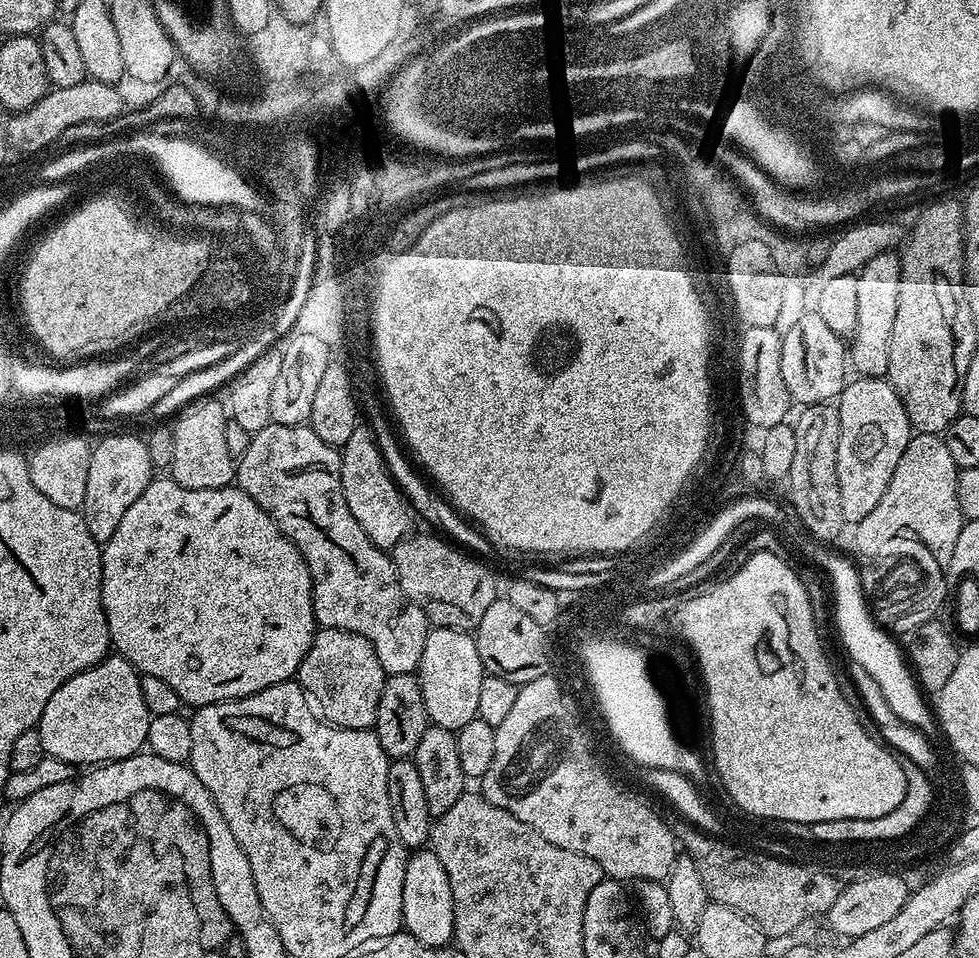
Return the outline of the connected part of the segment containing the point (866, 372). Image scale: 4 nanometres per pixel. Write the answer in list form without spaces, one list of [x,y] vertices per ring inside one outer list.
[[[895,251],[883,252],[860,271],[855,273],[858,282],[858,326],[850,337],[850,364],[860,376],[887,377],[890,362],[890,333],[894,330],[894,313],[898,310],[898,282],[900,281],[900,257]]]

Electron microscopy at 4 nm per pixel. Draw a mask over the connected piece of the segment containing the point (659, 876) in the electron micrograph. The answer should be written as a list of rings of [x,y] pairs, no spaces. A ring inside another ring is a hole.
[[[555,675],[539,676],[519,685],[518,699],[506,713],[502,726],[495,728],[494,758],[490,770],[480,777],[479,791],[494,806],[510,810],[518,822],[526,822],[530,830],[542,834],[546,842],[562,846],[562,850],[574,850],[574,854],[586,854],[594,858],[605,877],[621,882],[643,880],[667,881],[678,855],[678,841],[673,829],[651,808],[636,796],[623,792],[602,769],[596,765],[588,740],[576,721],[576,712],[568,705]]]

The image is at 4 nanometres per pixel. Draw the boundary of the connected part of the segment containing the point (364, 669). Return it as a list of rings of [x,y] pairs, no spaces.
[[[320,628],[306,658],[302,658],[298,683],[314,701],[319,715],[336,728],[367,728],[376,723],[378,698],[386,673],[374,646],[353,632],[337,628]]]

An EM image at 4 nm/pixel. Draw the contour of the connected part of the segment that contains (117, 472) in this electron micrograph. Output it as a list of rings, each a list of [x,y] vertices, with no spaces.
[[[116,430],[100,437],[100,441],[92,444],[82,515],[90,534],[94,534],[94,538],[103,546],[110,534],[114,534],[118,522],[122,522],[122,514],[130,510],[130,505],[154,479],[154,469],[150,462],[150,450],[146,450],[146,439],[143,435],[131,436],[128,432]]]

